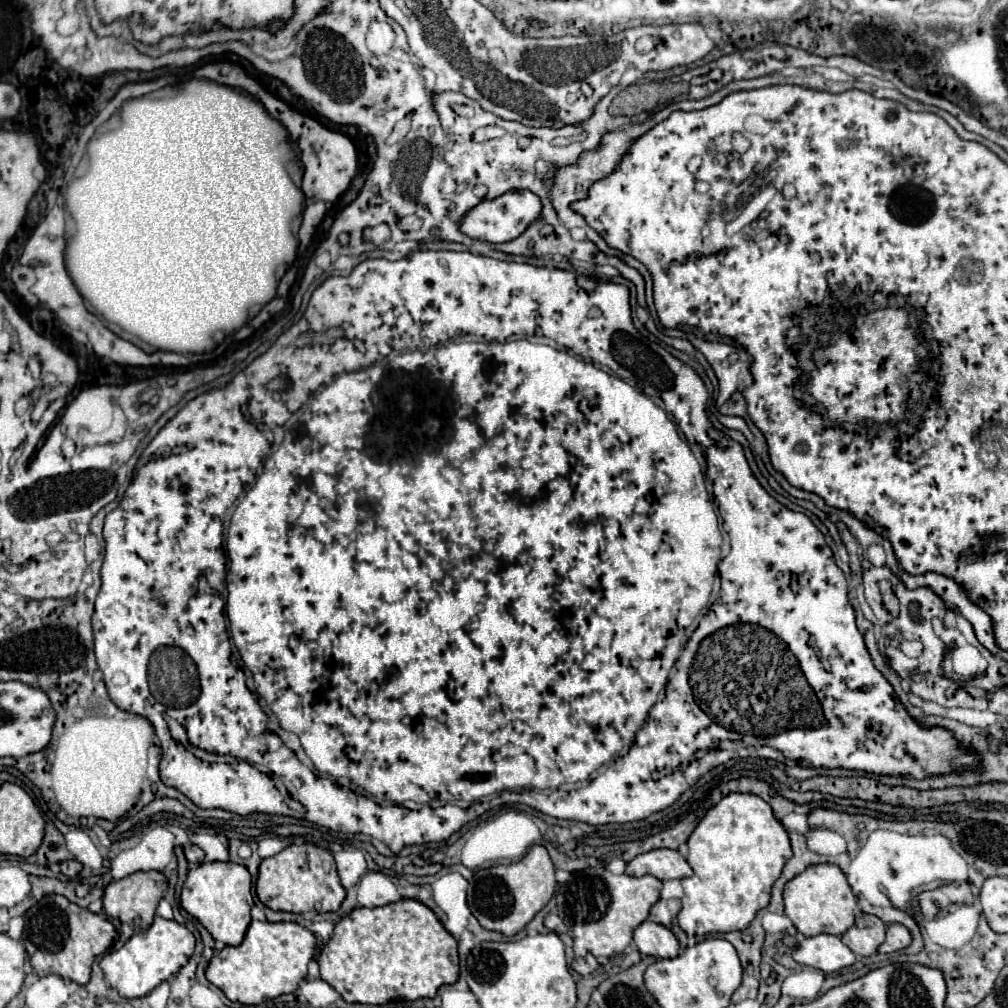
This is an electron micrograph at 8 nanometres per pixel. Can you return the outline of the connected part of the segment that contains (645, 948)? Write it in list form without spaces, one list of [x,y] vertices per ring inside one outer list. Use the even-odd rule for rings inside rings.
[[[644,921],[634,931],[634,941],[638,945],[638,951],[656,959],[674,959],[678,957],[678,939],[674,933],[658,923]]]

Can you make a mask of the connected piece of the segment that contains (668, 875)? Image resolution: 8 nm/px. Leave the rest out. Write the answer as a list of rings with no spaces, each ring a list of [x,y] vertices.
[[[654,849],[648,853],[642,853],[634,857],[626,865],[626,873],[632,877],[642,877],[642,875],[654,875],[660,881],[668,879],[684,879],[692,875],[692,869],[688,861],[672,849]]]

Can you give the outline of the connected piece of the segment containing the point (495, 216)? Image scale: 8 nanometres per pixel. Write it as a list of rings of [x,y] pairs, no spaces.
[[[508,191],[500,199],[482,201],[480,207],[468,211],[468,215],[460,225],[460,231],[464,231],[472,239],[482,239],[488,243],[508,243],[518,235],[522,235],[530,223],[538,221],[540,213],[542,213],[542,203],[538,195],[530,191]]]

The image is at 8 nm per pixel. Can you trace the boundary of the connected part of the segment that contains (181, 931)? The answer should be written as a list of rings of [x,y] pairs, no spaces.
[[[154,917],[154,923],[148,931],[140,935],[132,935],[132,939],[118,951],[106,953],[100,961],[100,969],[112,989],[116,989],[126,999],[146,997],[154,987],[158,987],[168,977],[176,975],[180,967],[188,963],[194,953],[194,935],[176,921],[166,921],[162,917]]]

